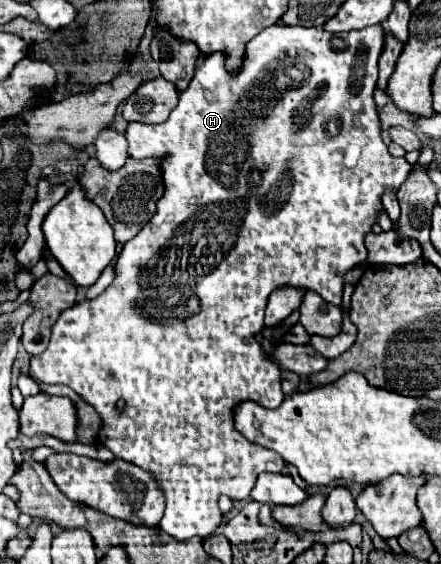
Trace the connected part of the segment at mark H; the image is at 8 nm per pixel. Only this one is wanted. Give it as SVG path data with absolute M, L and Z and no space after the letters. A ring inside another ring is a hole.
M272 24L264 28L258 36L254 36L246 44L246 52L242 64L236 72L226 70L226 54L206 54L198 58L194 78L190 86L180 92L180 102L172 110L170 118L164 124L140 124L130 122L126 130L128 154L142 158L160 158L162 160L162 178L166 192L158 200L158 210L150 218L150 222L134 236L134 240L126 242L116 260L116 276L112 284L96 298L82 300L74 308L62 312L52 328L52 338L42 352L42 356L30 358L30 372L34 378L44 384L66 384L76 394L80 394L98 414L102 426L98 430L98 444L108 448L116 458L132 462L142 470L150 472L158 480L158 488L166 498L166 512L160 520L160 528L178 540L188 540L192 536L210 536L216 526L222 522L222 512L218 508L218 496L226 494L230 498L250 498L250 490L260 472L282 472L284 460L272 450L266 450L258 444L248 442L232 424L232 408L238 402L254 400L264 408L278 408L284 400L284 392L280 386L280 368L270 364L262 346L256 342L256 334L264 326L264 310L268 296L274 288L292 284L302 286L306 290L318 292L326 302L340 306L342 300L342 274L366 260L364 234L370 232L376 222L376 214L382 210L380 196L384 188L398 188L402 180L406 180L412 166L404 158L390 156L386 144L380 138L380 120L376 112L376 104L372 92L378 80L378 56L384 46L384 28L380 24L368 26L362 30L338 32L330 34L322 28L304 28L304 26L284 26ZM252 110L262 110L260 116L252 114ZM118 400L124 400L124 410L118 410Z

